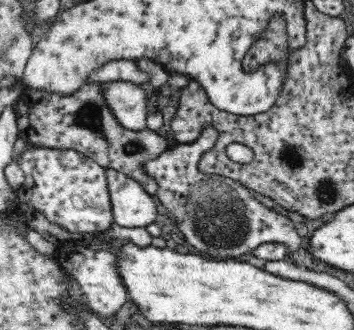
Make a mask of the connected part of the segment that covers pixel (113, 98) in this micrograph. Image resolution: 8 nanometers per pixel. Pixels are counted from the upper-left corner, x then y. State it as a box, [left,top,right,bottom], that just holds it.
[99,80,148,132]

